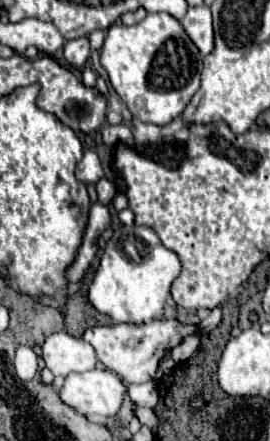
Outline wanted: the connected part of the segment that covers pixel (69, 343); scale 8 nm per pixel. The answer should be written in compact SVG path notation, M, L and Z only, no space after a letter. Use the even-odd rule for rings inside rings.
M57 331L45 339L41 357L53 375L63 377L77 371L89 371L97 365L95 349L83 339L75 339L65 331Z

